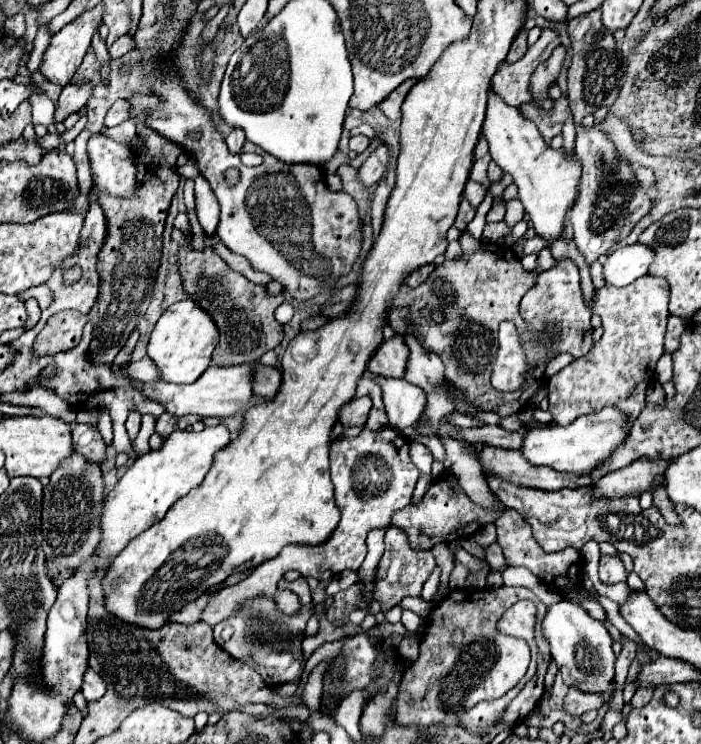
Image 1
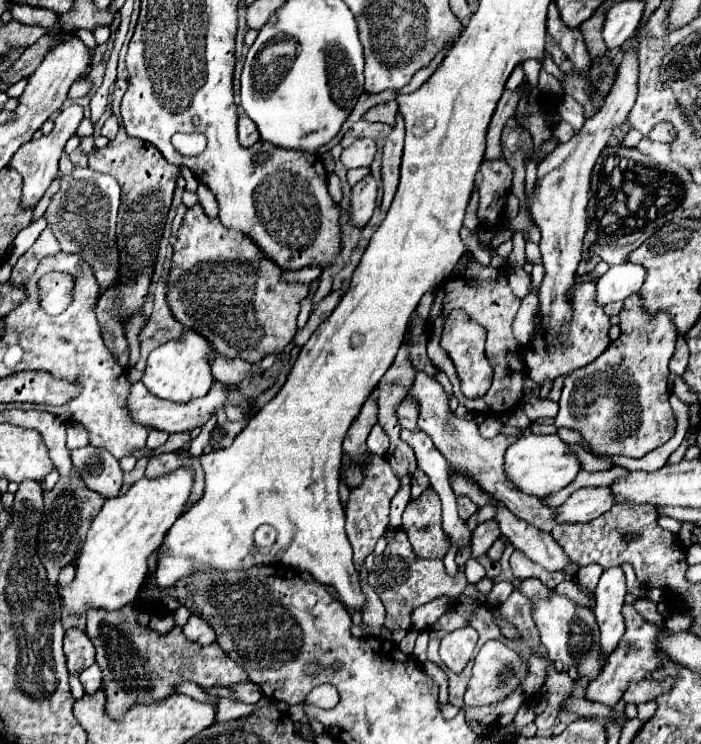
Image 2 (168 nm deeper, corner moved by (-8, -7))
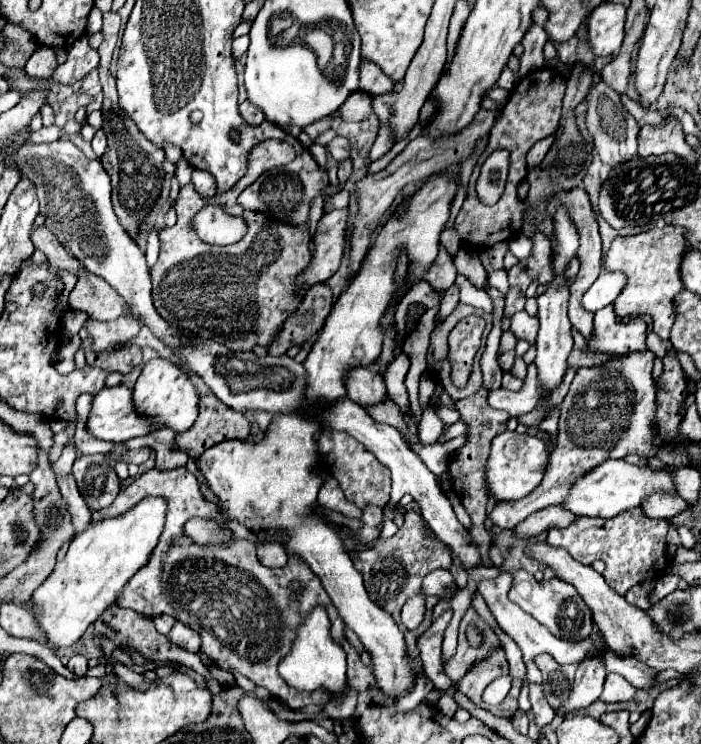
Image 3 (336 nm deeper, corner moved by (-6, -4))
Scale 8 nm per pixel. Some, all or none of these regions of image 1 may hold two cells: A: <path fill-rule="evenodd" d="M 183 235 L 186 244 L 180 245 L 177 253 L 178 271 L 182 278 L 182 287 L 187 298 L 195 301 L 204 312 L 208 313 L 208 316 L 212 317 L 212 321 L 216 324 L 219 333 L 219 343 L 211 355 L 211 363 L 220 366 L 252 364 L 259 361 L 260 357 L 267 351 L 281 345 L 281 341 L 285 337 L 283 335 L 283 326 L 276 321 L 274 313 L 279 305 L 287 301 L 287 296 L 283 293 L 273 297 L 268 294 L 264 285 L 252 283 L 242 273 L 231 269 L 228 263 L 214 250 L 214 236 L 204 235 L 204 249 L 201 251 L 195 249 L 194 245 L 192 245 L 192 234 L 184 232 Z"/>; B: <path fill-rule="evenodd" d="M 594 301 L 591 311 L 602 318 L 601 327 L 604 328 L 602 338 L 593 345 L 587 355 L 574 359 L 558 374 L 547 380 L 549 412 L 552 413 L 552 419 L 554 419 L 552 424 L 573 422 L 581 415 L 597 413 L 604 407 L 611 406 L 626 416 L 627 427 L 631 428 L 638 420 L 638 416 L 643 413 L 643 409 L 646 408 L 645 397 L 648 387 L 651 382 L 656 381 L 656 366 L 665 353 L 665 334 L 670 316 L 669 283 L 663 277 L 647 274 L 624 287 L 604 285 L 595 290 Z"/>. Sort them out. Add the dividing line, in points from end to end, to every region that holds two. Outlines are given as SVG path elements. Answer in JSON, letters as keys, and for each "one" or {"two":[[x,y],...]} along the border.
{"A":"one","B":"one"}

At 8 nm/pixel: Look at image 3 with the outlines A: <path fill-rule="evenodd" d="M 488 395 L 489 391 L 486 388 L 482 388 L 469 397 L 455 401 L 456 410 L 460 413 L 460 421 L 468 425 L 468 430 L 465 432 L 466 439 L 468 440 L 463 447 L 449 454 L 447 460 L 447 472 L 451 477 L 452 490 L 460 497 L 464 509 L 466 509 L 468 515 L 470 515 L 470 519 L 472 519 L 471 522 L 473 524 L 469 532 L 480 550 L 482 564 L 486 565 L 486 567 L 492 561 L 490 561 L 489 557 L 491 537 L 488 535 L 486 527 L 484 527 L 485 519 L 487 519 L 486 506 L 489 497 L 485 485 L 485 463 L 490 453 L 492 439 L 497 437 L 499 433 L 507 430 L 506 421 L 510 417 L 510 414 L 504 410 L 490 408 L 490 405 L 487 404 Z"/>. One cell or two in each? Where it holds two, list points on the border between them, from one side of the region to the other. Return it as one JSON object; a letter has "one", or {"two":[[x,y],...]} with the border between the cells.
{"A":"one"}

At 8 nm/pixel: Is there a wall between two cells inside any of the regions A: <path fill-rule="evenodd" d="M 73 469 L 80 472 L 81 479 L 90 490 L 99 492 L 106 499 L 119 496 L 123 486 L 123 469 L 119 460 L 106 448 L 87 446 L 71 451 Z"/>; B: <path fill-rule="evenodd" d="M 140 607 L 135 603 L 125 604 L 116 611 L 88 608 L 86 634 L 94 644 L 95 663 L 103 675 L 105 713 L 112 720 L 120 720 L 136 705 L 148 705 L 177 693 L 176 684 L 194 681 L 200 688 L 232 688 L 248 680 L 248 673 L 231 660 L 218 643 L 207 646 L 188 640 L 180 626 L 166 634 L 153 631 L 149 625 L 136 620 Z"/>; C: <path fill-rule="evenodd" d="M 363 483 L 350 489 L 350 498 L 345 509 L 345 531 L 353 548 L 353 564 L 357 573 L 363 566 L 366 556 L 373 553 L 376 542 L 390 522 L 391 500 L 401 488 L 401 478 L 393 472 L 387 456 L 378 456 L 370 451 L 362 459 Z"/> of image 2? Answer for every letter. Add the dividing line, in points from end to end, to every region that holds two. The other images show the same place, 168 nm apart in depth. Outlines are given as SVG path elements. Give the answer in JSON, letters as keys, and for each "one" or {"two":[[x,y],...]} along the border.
{"A":"one","B":"one","C":"one"}

